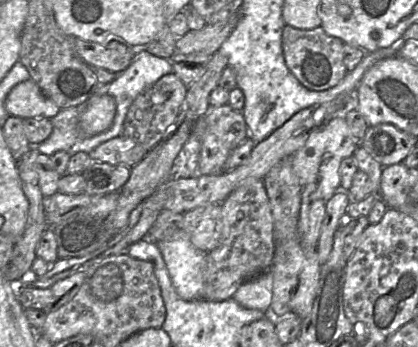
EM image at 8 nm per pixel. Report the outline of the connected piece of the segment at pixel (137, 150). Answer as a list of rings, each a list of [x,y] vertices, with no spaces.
[[[122,134],[100,144],[89,152],[89,156],[92,160],[112,164],[123,163],[132,167],[148,152],[143,145]]]

